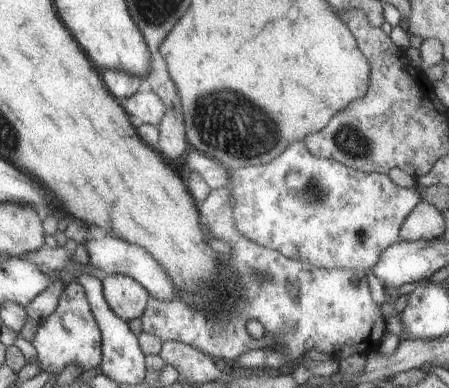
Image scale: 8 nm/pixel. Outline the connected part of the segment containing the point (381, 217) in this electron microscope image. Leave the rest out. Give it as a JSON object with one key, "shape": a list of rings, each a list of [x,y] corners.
{"shape":[[[303,142],[291,144],[283,156],[277,156],[265,166],[231,170],[229,178],[229,192],[235,200],[233,220],[237,232],[247,238],[247,242],[255,242],[255,246],[267,250],[277,250],[289,260],[295,258],[297,262],[323,270],[367,272],[375,268],[375,262],[383,256],[383,248],[399,242],[403,220],[407,220],[407,216],[411,216],[411,212],[421,204],[417,184],[413,188],[399,188],[383,174],[363,174],[339,162],[315,158]]]}

